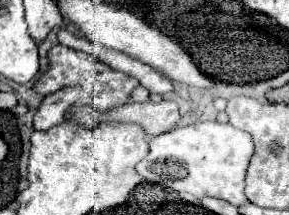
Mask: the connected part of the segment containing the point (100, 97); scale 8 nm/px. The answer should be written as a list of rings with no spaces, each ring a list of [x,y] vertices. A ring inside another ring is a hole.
[[[57,45],[49,51],[49,71],[37,81],[35,89],[43,95],[51,95],[53,91],[61,89],[61,87],[81,87],[85,93],[89,93],[89,97],[83,97],[81,101],[87,103],[87,105],[93,105],[95,109],[109,109],[109,107],[115,107],[115,105],[121,105],[121,103],[127,103],[129,101],[129,95],[131,91],[139,85],[139,81],[131,75],[125,75],[125,73],[115,73],[109,65],[101,63],[99,59],[95,59],[93,55],[89,53],[83,53],[83,51],[75,51],[75,49],[69,49],[65,45]]]

